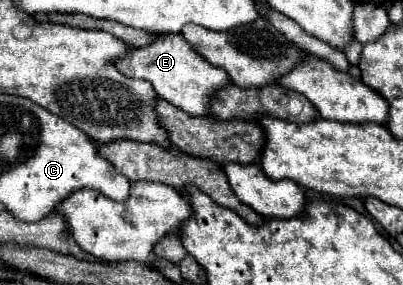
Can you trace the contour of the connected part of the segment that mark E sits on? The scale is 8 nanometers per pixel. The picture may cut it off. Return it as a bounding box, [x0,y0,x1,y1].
[115,34,229,118]

